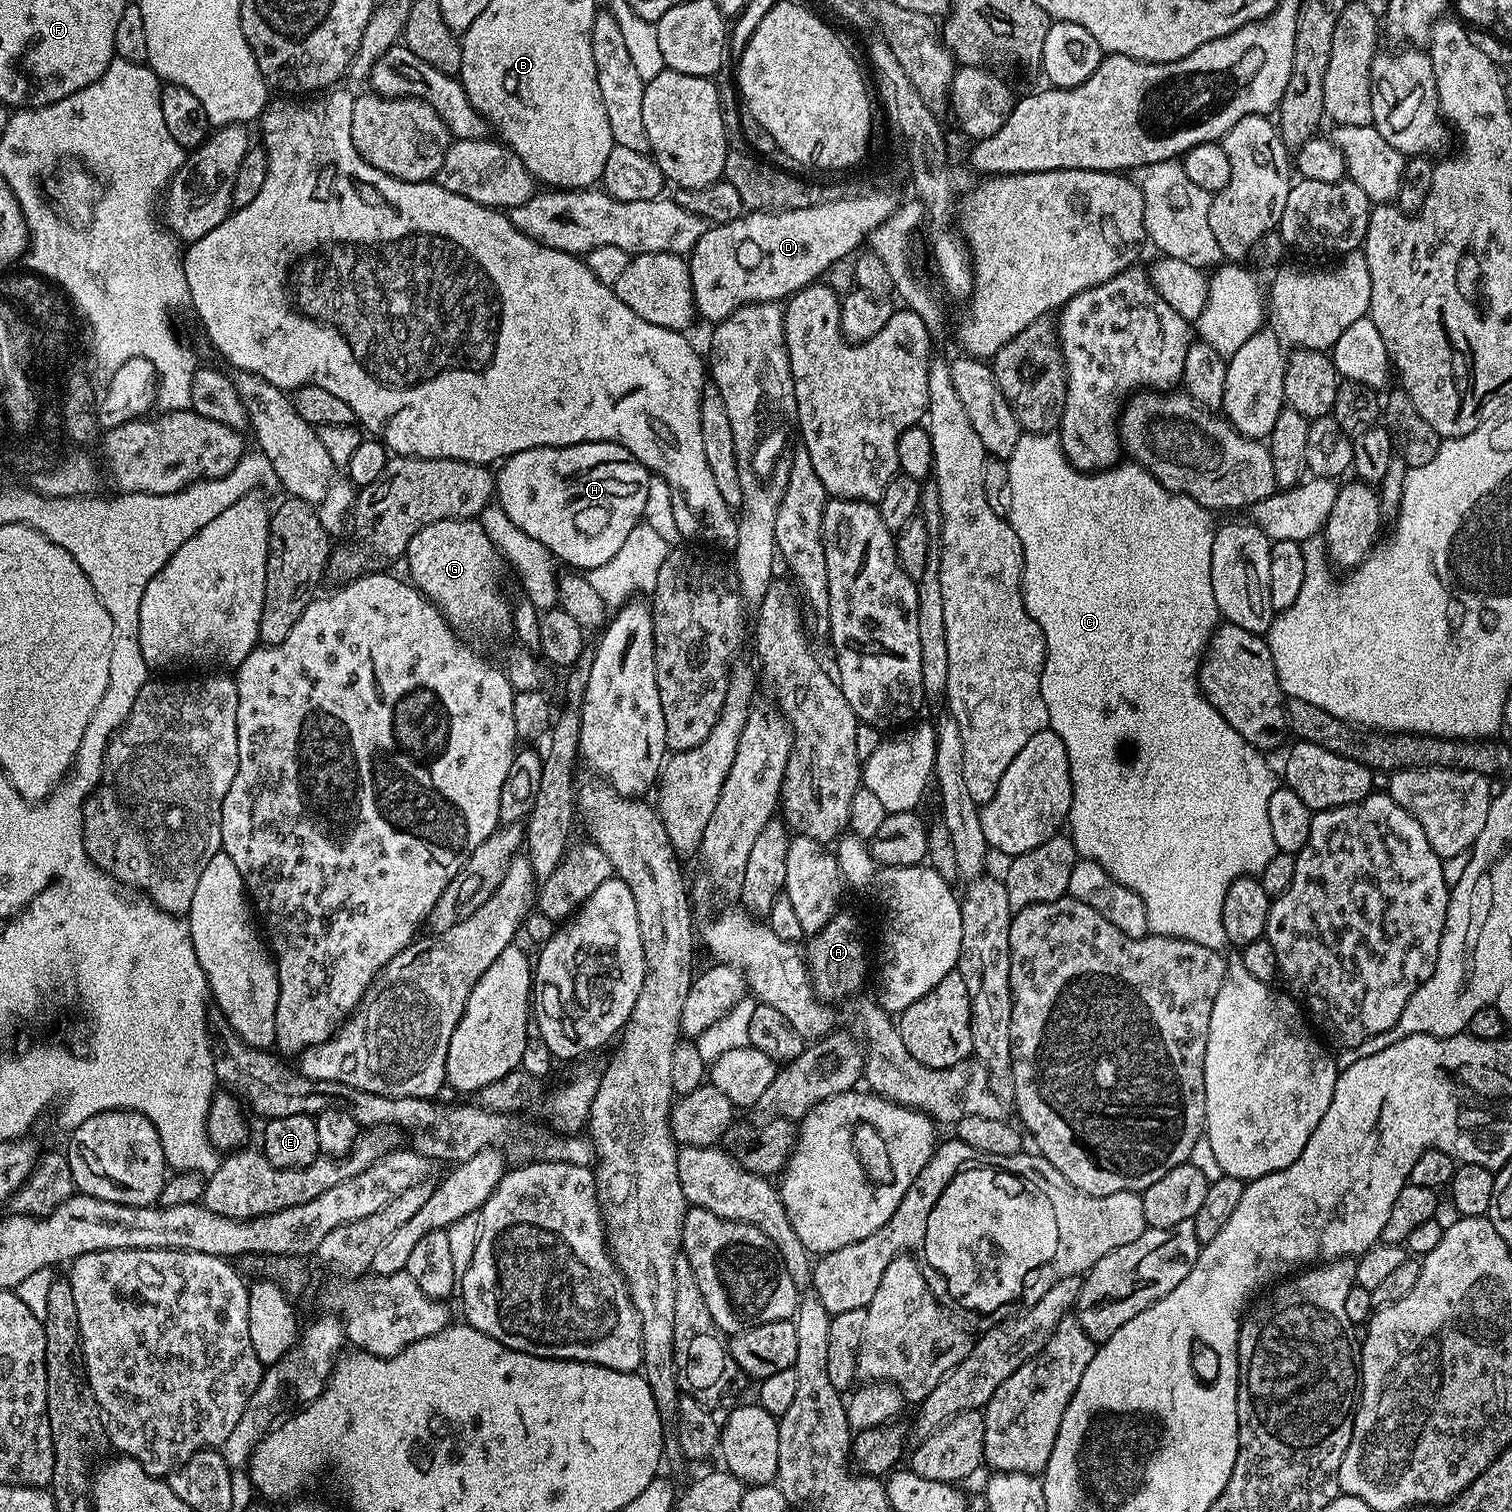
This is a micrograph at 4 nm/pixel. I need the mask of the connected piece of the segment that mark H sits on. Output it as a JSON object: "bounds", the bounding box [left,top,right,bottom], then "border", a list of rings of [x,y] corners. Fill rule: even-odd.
{"bounds":[494,440,650,570],"border":[[[589,440],[586,444],[567,444],[561,448],[522,450],[507,457],[499,468],[495,473],[494,496],[511,522],[548,548],[555,559],[557,556],[565,560],[572,570],[591,570],[614,558],[622,542],[626,542],[626,534],[641,523],[644,515],[650,475],[648,467],[638,463],[630,450],[611,440]]]}

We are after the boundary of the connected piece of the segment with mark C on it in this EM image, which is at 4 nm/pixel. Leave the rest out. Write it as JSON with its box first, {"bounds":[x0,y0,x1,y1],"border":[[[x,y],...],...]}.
{"bounds":[1006,432,1278,949],"border":[[[1024,432],[1018,438],[1018,446],[1014,446],[1012,453],[1007,456],[1006,463],[1008,465],[1006,519],[1008,523],[1012,525],[1014,534],[1018,534],[1018,542],[1024,551],[1024,573],[1022,574],[1022,582],[1020,583],[1020,587],[1024,590],[1024,605],[1030,614],[1030,618],[1034,618],[1034,622],[1038,622],[1038,626],[1044,632],[1044,655],[1046,657],[1046,663],[1044,673],[1040,675],[1042,702],[1048,704],[1048,728],[1056,731],[1058,738],[1062,738],[1062,742],[1066,746],[1068,761],[1070,762],[1070,774],[1072,775],[1072,808],[1068,812],[1066,824],[1067,827],[1072,827],[1072,829],[1070,829],[1072,844],[1083,859],[1098,862],[1098,866],[1102,866],[1107,870],[1115,880],[1122,882],[1130,890],[1134,890],[1134,894],[1138,894],[1138,898],[1142,900],[1146,908],[1149,933],[1158,936],[1173,936],[1179,940],[1198,942],[1207,948],[1223,949],[1223,947],[1228,944],[1226,930],[1222,930],[1222,902],[1224,901],[1226,890],[1235,880],[1240,879],[1241,876],[1255,877],[1264,869],[1266,862],[1270,862],[1270,858],[1274,858],[1277,853],[1274,834],[1270,834],[1270,796],[1274,794],[1274,790],[1278,787],[1278,772],[1277,769],[1275,772],[1275,770],[1260,757],[1263,755],[1261,755],[1253,745],[1248,744],[1246,738],[1242,738],[1242,734],[1238,734],[1238,730],[1234,730],[1234,726],[1230,726],[1222,718],[1222,714],[1218,714],[1218,710],[1214,710],[1214,706],[1210,706],[1210,702],[1200,690],[1198,673],[1206,647],[1204,608],[1212,610],[1215,609],[1216,606],[1214,602],[1214,586],[1210,582],[1210,570],[1208,567],[1202,566],[1202,562],[1207,562],[1212,556],[1212,538],[1214,535],[1214,523],[1212,524],[1213,513],[1209,511],[1209,509],[1202,507],[1198,502],[1194,502],[1194,498],[1181,496],[1179,492],[1172,492],[1169,488],[1164,488],[1145,468],[1140,467],[1140,465],[1135,462],[1121,462],[1114,468],[1104,469],[1103,472],[1079,472],[1066,458],[1066,454],[1060,445],[1059,435],[1057,435],[1056,432]]]}

